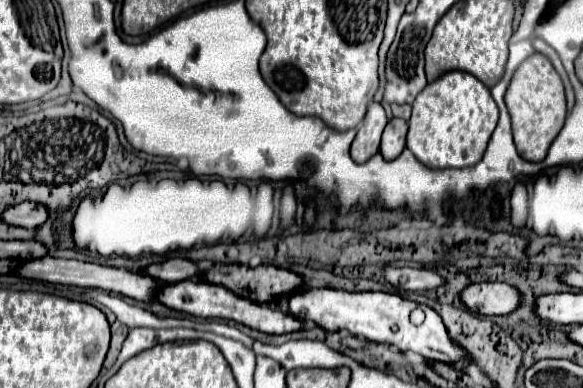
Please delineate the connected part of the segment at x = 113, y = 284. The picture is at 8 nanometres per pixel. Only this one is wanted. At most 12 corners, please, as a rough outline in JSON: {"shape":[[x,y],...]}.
{"shape":[[54,257],[26,261],[16,275],[96,287],[152,301],[156,279]]}

